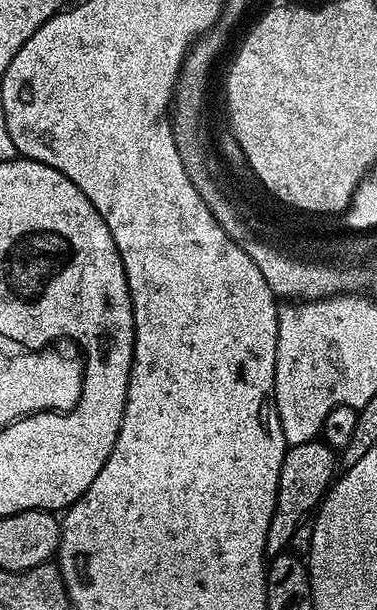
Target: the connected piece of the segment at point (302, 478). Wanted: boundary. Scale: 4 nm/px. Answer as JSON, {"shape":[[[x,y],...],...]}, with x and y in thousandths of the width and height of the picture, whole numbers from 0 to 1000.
{"shape":[[[838,720],[820,726],[798,726],[764,734],[745,759],[745,779],[735,798],[735,825],[729,843],[714,857],[714,877],[708,879],[708,905],[719,910],[745,908],[769,895],[782,866],[822,849],[830,838],[844,836],[846,823],[867,813],[867,803],[878,800],[891,780],[889,756],[894,762],[894,743],[865,723]]]}

